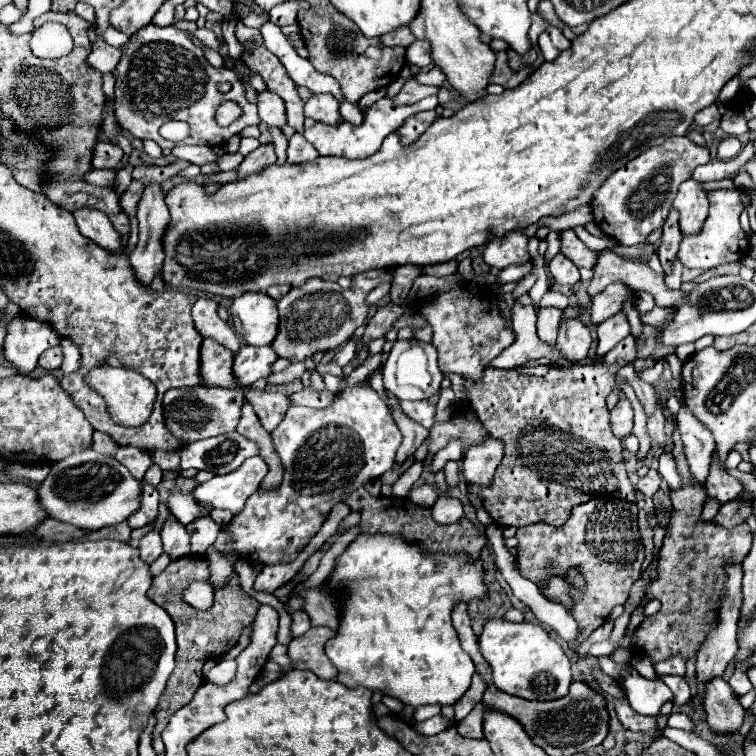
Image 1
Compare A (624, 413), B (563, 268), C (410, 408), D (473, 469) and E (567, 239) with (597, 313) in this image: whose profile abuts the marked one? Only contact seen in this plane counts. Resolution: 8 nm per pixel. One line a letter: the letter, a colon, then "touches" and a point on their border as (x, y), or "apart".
A: apart
B: apart
C: apart
D: apart
E: apart

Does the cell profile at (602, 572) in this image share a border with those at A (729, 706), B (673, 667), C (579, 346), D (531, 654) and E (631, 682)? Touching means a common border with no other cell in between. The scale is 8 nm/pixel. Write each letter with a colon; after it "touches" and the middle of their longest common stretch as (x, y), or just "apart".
A: apart
B: apart
C: apart
D: apart
E: apart

